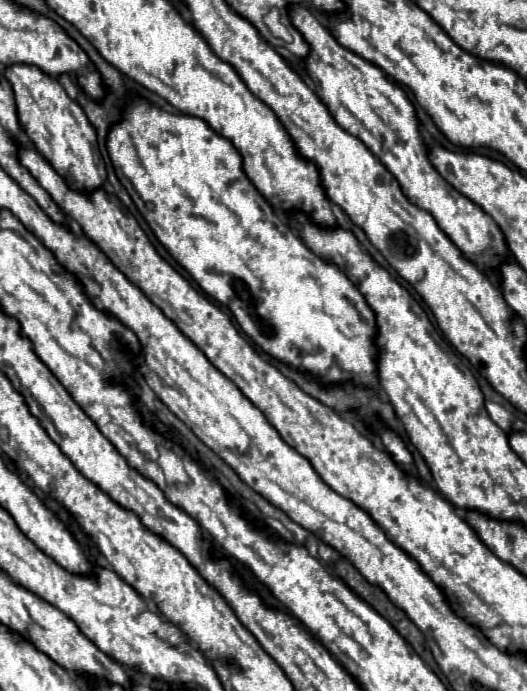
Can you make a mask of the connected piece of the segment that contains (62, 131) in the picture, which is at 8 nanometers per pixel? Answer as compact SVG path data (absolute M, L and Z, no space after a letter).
M28 64L6 66L2 76L10 82L16 98L16 112L20 126L46 160L78 190L96 190L106 178L102 154L96 144L96 132L88 122L84 110L64 92L60 82Z

